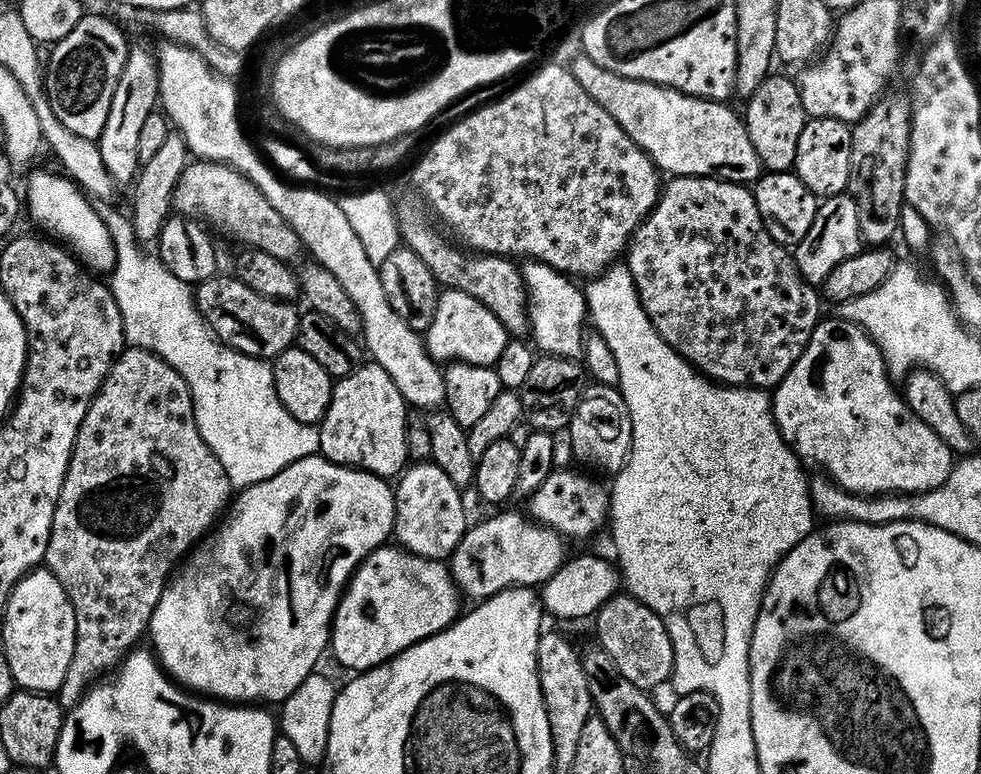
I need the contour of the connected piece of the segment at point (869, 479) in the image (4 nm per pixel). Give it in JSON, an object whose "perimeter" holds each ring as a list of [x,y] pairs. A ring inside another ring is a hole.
{"perimeter":[[[845,319],[838,320],[822,320],[816,326],[816,330],[812,335],[807,349],[803,352],[802,358],[798,360],[792,371],[772,394],[772,413],[776,422],[777,431],[786,438],[792,438],[793,444],[799,456],[804,460],[805,464],[816,475],[812,480],[812,492],[810,491],[813,505],[830,516],[840,516],[842,518],[850,518],[858,522],[866,524],[888,524],[890,522],[907,521],[907,510],[913,498],[943,487],[948,476],[951,474],[954,465],[954,456],[949,451],[947,445],[943,443],[933,432],[931,427],[921,421],[919,417],[908,407],[905,399],[898,393],[896,394],[893,386],[890,384],[890,375],[885,367],[884,356],[879,348],[862,327],[849,322]]]}

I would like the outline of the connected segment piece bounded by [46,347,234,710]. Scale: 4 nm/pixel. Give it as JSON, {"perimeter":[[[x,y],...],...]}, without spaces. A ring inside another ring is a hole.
{"perimeter":[[[129,347],[112,367],[108,381],[100,387],[94,398],[86,418],[82,422],[82,430],[76,439],[76,449],[66,474],[66,482],[62,486],[62,494],[58,498],[58,506],[54,514],[54,526],[50,534],[50,546],[46,557],[46,567],[54,573],[58,582],[62,582],[64,593],[70,598],[76,615],[76,649],[74,662],[70,662],[70,674],[66,674],[66,682],[58,693],[60,707],[71,710],[84,699],[86,693],[101,678],[115,673],[120,665],[128,659],[128,653],[137,647],[140,639],[145,639],[152,626],[152,615],[160,604],[164,589],[170,583],[170,577],[177,571],[178,565],[213,531],[214,525],[221,519],[222,513],[229,507],[230,497],[234,489],[224,473],[218,458],[208,449],[195,420],[194,402],[191,390],[186,382],[153,353]]]}

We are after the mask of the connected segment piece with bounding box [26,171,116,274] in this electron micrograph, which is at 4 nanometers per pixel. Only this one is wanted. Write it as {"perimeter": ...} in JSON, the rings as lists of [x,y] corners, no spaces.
{"perimeter":[[[35,172],[28,176],[33,175],[28,180],[27,215],[29,212],[49,232],[45,232],[49,237],[63,242],[77,257],[87,261],[93,273],[112,274],[116,269],[115,244],[106,222],[100,217],[97,205],[85,195],[80,185],[67,175],[55,176],[52,172]]]}

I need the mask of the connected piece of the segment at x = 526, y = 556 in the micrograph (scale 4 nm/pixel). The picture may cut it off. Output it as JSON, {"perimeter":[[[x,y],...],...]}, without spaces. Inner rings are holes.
{"perimeter":[[[514,512],[500,514],[469,529],[450,558],[451,575],[466,596],[468,594],[474,597],[474,600],[485,600],[508,588],[523,587],[526,582],[523,578],[526,565],[546,578],[556,576],[570,558],[565,543],[567,541],[556,530],[536,525],[526,516],[524,518]]]}

